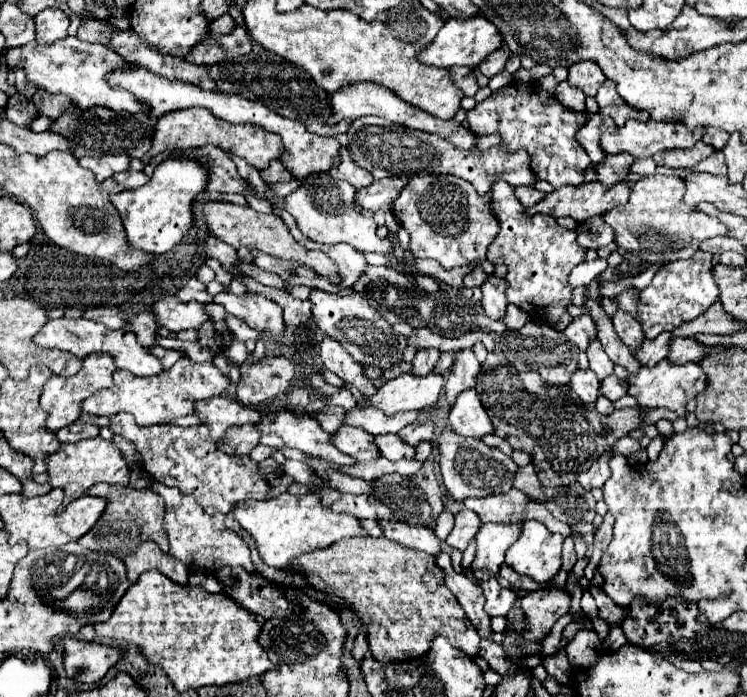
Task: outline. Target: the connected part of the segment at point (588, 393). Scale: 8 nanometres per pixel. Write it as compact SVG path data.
M578 369L574 373L574 379L572 379L570 387L586 405L594 405L596 399L600 397L600 379L590 369L586 369L586 371Z

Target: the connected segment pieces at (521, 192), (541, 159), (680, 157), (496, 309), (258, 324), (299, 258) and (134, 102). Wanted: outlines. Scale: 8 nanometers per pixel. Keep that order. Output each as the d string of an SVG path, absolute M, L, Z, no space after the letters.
M516 187L514 191L516 191L516 195L518 195L518 201L520 201L524 207L532 207L532 205L536 205L536 203L544 197L544 193L538 191L538 189L534 189L534 187Z
M522 81L510 83L492 93L486 101L478 103L466 115L468 127L476 135L500 133L510 151L526 149L532 157L534 173L556 189L584 183L584 173L592 161L576 141L576 131L586 123L586 115L562 107L554 95L542 89L542 85Z
M698 141L694 147L686 149L686 151L664 151L660 163L666 167L688 167L690 169L696 163L700 163L702 159L710 157L712 153L714 153L714 147Z
M492 275L486 279L486 283L482 285L482 309L484 313L494 319L494 321L502 321L508 301L506 301L506 281Z
M222 291L214 297L214 301L222 305L236 319L246 321L258 333L270 333L276 339L284 337L286 323L282 319L282 307L266 299L264 295L248 293L248 295L238 297L238 295Z
M216 201L204 203L204 215L206 215L208 229L218 239L222 239L224 243L228 243L236 249L238 247L254 247L262 253L268 253L268 255L274 255L274 257L280 257L280 259L288 259L288 261L298 263L298 265L306 265L306 267L314 269L318 275L326 277L336 287L342 283L342 275L338 273L338 265L322 251L304 249L290 235L288 227L284 225L284 221L278 215L262 215L262 213L256 213L252 207L240 207L240 205L234 205L234 203L216 203Z
M66 37L52 45L38 45L28 43L24 47L14 47L6 51L8 69L22 67L26 71L26 77L36 87L48 91L48 93L64 93L70 99L76 101L82 109L92 107L106 107L112 111L128 111L128 113L146 113L150 107L142 101L138 101L130 91L126 89L112 89L108 83L108 73L112 71L128 71L132 65L120 57L116 51L110 51L104 45L96 43L84 43L78 37Z

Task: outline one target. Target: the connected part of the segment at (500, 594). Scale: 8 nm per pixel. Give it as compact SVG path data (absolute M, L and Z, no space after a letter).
M496 577L482 581L482 589L486 595L486 613L490 617L496 617L496 615L506 617L506 613L512 609L514 601L518 599L518 593L514 589L498 583Z

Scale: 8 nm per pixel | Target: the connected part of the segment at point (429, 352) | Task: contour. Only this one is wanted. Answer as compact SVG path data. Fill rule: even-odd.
M422 349L422 351L418 351L416 357L414 357L414 361L412 361L412 371L416 375L420 375L420 377L428 375L434 369L438 357L440 357L438 349Z

